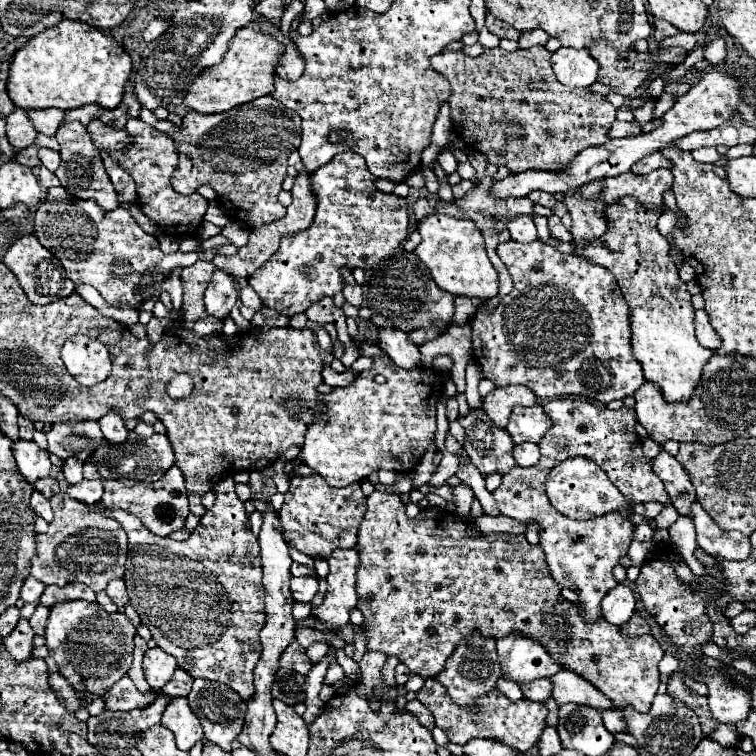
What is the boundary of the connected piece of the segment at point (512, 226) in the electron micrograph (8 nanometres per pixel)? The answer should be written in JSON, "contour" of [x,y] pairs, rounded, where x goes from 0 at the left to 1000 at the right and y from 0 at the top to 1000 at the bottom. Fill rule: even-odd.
{"contour":[[[701,286],[677,288],[677,291],[669,296],[669,302],[672,302],[672,307],[675,307],[675,317],[680,317],[680,320],[698,323],[698,320],[712,317],[709,299],[706,299],[706,294],[704,294]]]}

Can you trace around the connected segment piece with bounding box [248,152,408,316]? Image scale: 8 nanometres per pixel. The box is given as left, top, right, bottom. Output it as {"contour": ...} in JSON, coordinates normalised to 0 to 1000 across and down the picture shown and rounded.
{"contour":[[[452,201],[444,204],[434,217],[421,222],[410,233],[421,278],[413,299],[407,304],[399,304],[394,310],[376,312],[370,320],[370,328],[362,333],[357,344],[352,344],[333,365],[331,378],[344,392],[347,402],[365,410],[376,418],[389,418],[394,413],[405,413],[415,399],[421,399],[429,392],[442,392],[444,386],[452,386],[452,365],[450,357],[455,352],[460,354],[479,354],[487,357],[495,349],[500,349],[505,341],[516,339],[540,312],[540,270],[534,262],[526,262],[521,257],[505,257],[495,246],[495,233],[484,225],[481,209],[468,201]]]}

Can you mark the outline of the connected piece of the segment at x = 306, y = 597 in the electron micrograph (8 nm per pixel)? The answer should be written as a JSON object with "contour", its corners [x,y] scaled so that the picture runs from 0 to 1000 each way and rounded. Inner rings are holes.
{"contour":[[[413,762],[386,765],[384,767],[384,783],[386,783],[386,791],[392,796],[410,796],[421,783],[421,767]]]}

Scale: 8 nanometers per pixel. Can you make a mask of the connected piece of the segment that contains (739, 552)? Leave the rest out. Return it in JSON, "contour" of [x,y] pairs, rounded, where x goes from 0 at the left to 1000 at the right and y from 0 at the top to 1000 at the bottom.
{"contour":[[[918,667],[918,696],[921,696],[921,717],[931,730],[955,741],[987,741],[995,730],[992,714],[976,704],[958,704],[944,693],[944,688],[929,675],[929,669]]]}

